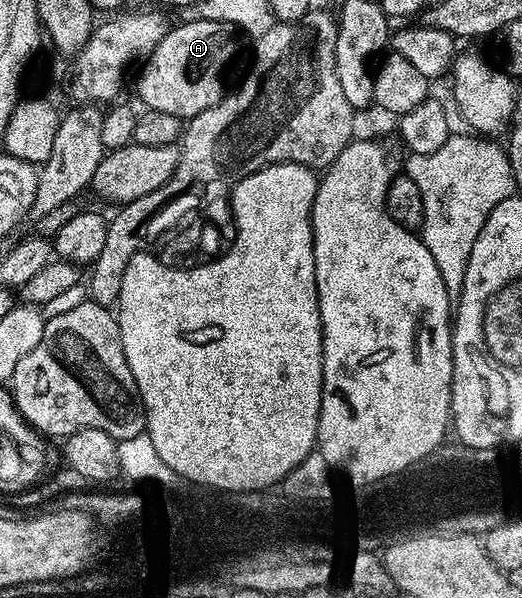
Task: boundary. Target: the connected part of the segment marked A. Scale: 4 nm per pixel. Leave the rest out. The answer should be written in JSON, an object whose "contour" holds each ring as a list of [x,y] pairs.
{"contour":[[[191,18],[190,23],[182,23],[179,27],[171,26],[160,45],[141,64],[142,76],[138,79],[138,95],[142,98],[142,107],[172,113],[172,117],[180,117],[183,121],[195,119],[204,109],[212,109],[227,94],[226,70],[234,59],[235,32],[220,21]]]}

